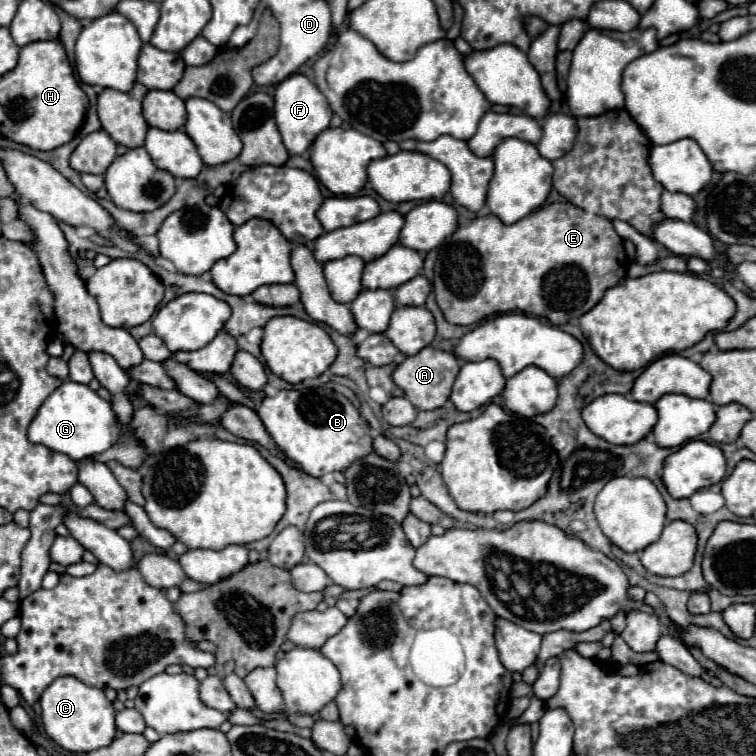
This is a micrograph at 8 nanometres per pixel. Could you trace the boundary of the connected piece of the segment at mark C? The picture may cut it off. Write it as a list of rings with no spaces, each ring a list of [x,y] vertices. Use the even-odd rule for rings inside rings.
[[[66,675],[52,681],[42,693],[40,705],[42,705],[42,725],[46,735],[56,745],[60,745],[70,753],[88,753],[100,747],[108,747],[116,735],[116,723],[114,723],[116,711],[112,703],[104,697],[104,691],[88,687],[76,677]]]

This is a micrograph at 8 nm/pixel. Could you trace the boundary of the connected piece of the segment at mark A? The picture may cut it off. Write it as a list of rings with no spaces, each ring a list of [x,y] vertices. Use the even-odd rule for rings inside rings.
[[[424,347],[420,353],[406,357],[406,361],[402,361],[396,367],[392,379],[406,393],[408,401],[416,409],[430,411],[430,409],[442,407],[448,401],[450,391],[452,391],[452,383],[454,383],[458,371],[460,371],[460,365],[458,365],[458,359],[454,353],[446,353],[446,351],[440,351],[434,347]]]

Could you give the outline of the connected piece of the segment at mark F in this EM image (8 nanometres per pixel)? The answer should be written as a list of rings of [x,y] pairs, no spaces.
[[[294,73],[276,85],[274,103],[276,103],[274,105],[274,119],[276,119],[282,141],[284,141],[290,155],[306,153],[308,147],[312,145],[312,141],[316,139],[316,135],[320,131],[328,129],[328,125],[330,125],[332,109],[328,107],[328,101],[324,99],[324,95],[320,95],[320,89],[316,87],[316,83],[302,73]]]

